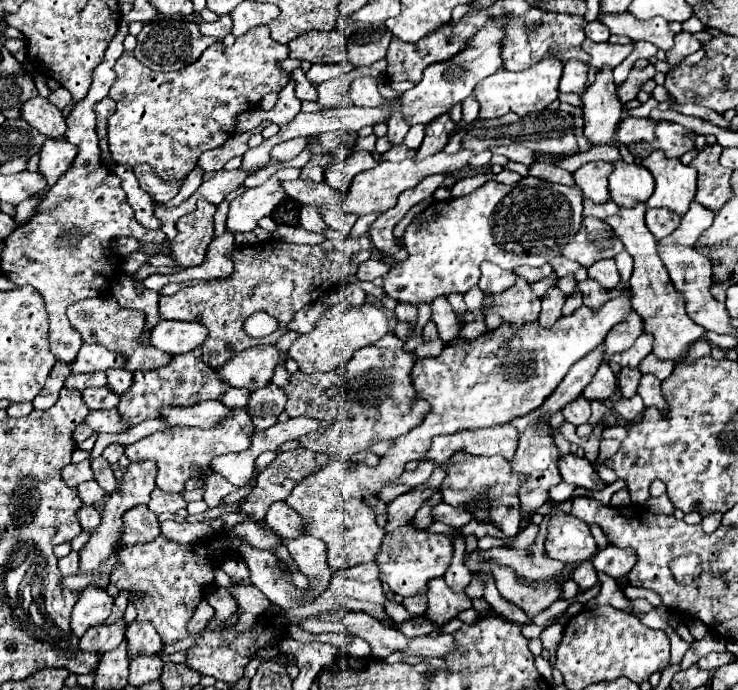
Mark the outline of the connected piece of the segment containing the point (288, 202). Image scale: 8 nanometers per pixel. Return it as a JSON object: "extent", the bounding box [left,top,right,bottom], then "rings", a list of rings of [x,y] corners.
{"extent":[271,198,301,226],"rings":[[[285,198],[285,200],[271,212],[271,218],[273,218],[277,224],[299,226],[299,210],[301,210],[301,204],[297,204],[297,200]]]}

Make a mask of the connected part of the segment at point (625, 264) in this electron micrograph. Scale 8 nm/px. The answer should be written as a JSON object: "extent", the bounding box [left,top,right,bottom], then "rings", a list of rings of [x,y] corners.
{"extent":[615,252,633,282],"rings":[[[621,252],[615,256],[615,264],[617,264],[617,270],[621,274],[621,282],[627,282],[631,272],[633,272],[633,258],[627,252]]]}

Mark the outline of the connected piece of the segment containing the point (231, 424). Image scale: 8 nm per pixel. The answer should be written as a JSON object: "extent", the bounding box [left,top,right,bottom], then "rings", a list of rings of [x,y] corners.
{"extent":[125,408,255,494],"rings":[[[235,408],[233,414],[223,420],[221,424],[209,428],[209,430],[199,430],[199,428],[171,428],[163,432],[155,432],[151,436],[141,438],[135,444],[129,444],[125,448],[125,454],[129,456],[131,462],[143,462],[143,460],[153,460],[157,464],[157,486],[163,492],[169,494],[179,494],[185,490],[185,482],[193,478],[193,472],[201,468],[209,468],[209,460],[213,456],[221,456],[227,452],[243,452],[249,448],[251,438],[255,434],[253,422],[249,420],[249,414],[245,408]]]}

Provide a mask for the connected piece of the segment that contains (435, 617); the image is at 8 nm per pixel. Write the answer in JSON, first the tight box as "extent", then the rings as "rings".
{"extent":[427,578,471,626],"rings":[[[443,578],[431,580],[427,590],[429,606],[427,606],[427,618],[435,622],[437,626],[443,626],[457,618],[459,612],[471,608],[471,600],[463,592],[453,592]]]}

